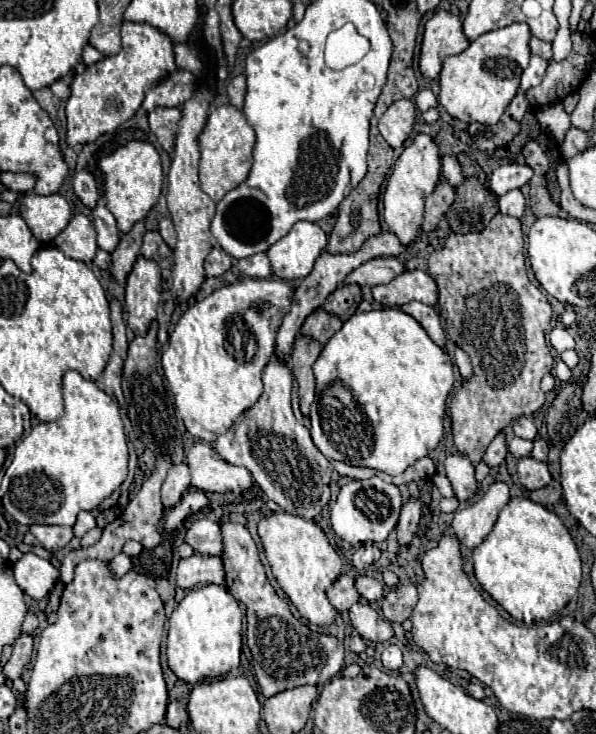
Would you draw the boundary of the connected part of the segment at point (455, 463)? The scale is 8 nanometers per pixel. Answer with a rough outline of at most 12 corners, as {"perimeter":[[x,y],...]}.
{"perimeter":[[463,454],[445,460],[455,496],[465,502],[477,494],[473,464]]}

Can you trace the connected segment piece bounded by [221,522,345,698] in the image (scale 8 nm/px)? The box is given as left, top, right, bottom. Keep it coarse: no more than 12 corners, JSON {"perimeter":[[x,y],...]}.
{"perimeter":[[243,524],[223,530],[227,590],[269,698],[325,684],[343,642],[297,620]]}

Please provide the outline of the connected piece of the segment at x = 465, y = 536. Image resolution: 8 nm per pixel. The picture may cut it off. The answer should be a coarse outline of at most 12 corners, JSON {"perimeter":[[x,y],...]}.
{"perimeter":[[495,482],[475,504],[455,512],[461,546],[477,548],[493,530],[509,486]]}

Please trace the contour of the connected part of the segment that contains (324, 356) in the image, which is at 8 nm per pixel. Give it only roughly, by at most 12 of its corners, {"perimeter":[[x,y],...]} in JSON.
{"perimeter":[[399,308],[313,366],[329,460],[403,474],[443,438],[453,364]]}

